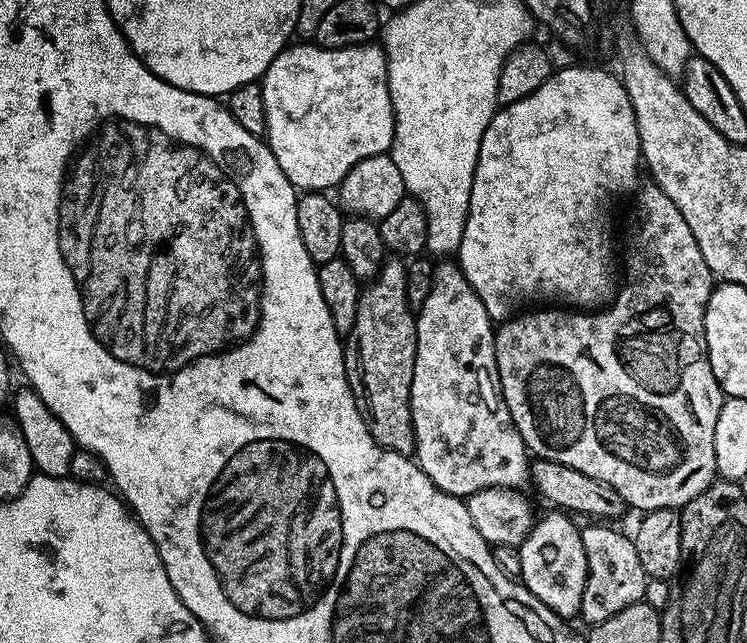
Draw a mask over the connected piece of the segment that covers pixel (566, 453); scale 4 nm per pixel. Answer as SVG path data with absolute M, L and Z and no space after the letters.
M645 183L644 189L641 187L635 193L636 196L636 212L640 215L640 229L636 232L636 241L632 244L632 253L628 256L628 265L623 265L622 280L618 291L611 304L607 305L603 310L561 310L556 306L540 306L535 310L524 310L519 314L503 321L495 329L496 334L496 369L500 375L500 393L506 402L506 406L510 410L510 418L514 418L514 426L518 430L518 434L522 434L524 445L528 447L529 453L533 457L541 460L549 460L550 462L562 462L562 466L571 466L573 470L582 470L582 474L586 474L586 478L598 478L598 482L606 482L606 486L610 486L610 490L616 490L620 497L624 499L625 505L629 509L641 508L640 512L647 514L652 511L660 511L663 508L671 508L679 510L684 505L689 504L694 498L698 498L698 494L702 494L702 490L706 490L717 479L718 473L715 464L714 450L714 428L718 426L719 411L725 402L724 391L718 386L718 382L714 378L714 370L710 370L710 362L708 361L708 351L706 350L706 338L704 337L704 319L706 318L706 302L710 302L710 294L714 287L714 277L710 266L706 266L706 258L702 258L702 250L698 250L698 242L694 242L694 234L690 234L690 226L686 226L686 218L682 218L682 210L678 210L678 206L674 206L674 202L670 202L670 198L666 198L666 194L657 184Z

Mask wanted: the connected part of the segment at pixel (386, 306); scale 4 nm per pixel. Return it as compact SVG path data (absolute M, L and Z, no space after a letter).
M388 258L380 268L380 273L361 291L354 326L346 333L344 365L348 371L348 381L350 390L354 394L354 402L362 418L368 421L370 434L383 448L405 454L416 451L414 426L410 414L410 386L414 378L415 357L416 318L414 309L408 305L406 298L406 264L403 259Z

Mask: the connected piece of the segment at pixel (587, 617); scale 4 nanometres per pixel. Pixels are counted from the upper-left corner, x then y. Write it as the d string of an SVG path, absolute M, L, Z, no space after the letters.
M592 522L589 528L580 528L582 550L586 550L586 588L582 590L582 606L579 619L591 626L598 622L606 622L606 618L614 618L618 610L626 610L626 606L639 604L644 599L644 588L649 580L638 562L638 553L631 535L623 536L616 526L607 526L602 522Z

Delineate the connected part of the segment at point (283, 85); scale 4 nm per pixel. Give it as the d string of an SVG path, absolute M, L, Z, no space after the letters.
M300 42L304 44L289 43L288 47L281 50L270 62L270 66L262 77L262 98L266 102L266 143L274 154L282 174L292 184L293 188L301 193L324 192L335 189L347 176L347 172L356 166L362 159L370 158L372 155L382 155L387 153L392 147L394 138L394 110L390 102L390 86L388 85L388 63L383 47L379 43L359 44L349 48L321 48L315 42Z

